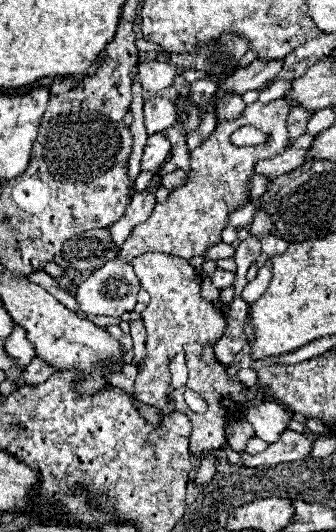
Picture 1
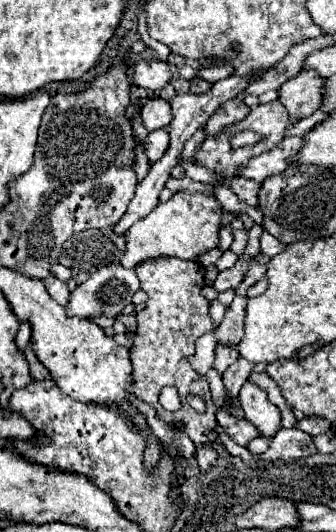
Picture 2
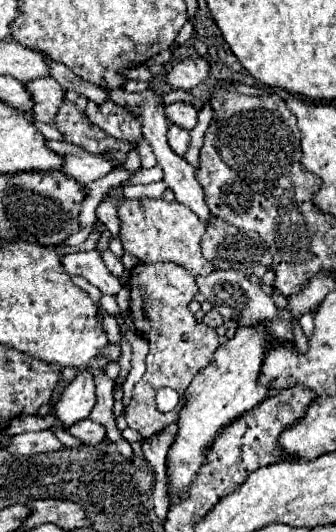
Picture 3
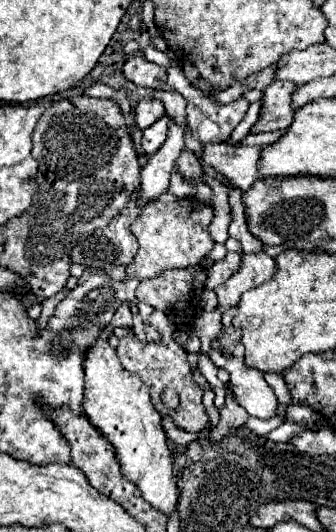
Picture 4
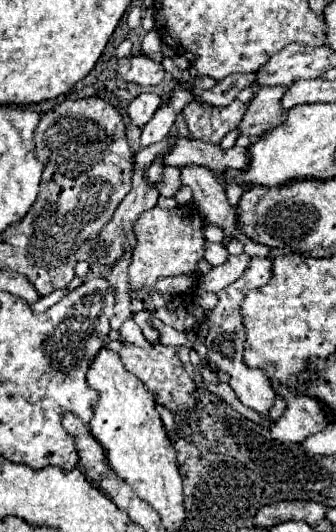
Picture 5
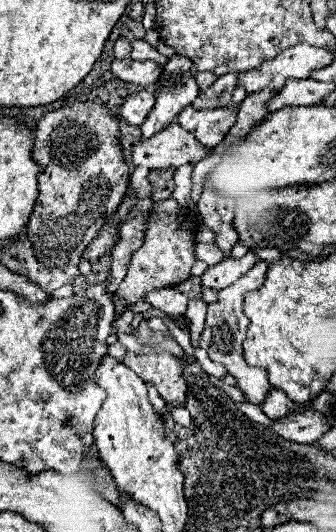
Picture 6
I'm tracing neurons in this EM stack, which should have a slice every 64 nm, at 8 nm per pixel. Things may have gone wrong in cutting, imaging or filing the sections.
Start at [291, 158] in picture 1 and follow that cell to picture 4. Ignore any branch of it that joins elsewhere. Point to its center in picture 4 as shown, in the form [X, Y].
[239, 163]

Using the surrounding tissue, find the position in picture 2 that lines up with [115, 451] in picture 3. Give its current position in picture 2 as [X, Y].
[220, 451]

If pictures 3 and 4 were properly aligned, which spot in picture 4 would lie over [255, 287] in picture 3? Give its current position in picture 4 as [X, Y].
[80, 287]

